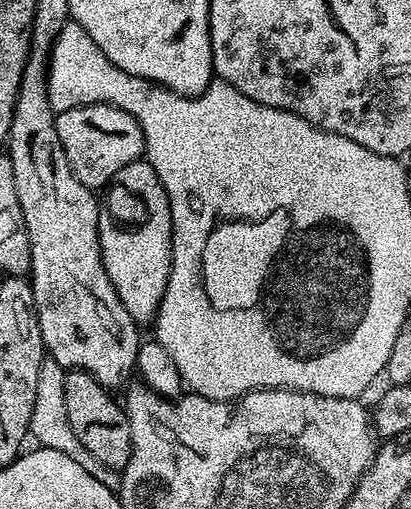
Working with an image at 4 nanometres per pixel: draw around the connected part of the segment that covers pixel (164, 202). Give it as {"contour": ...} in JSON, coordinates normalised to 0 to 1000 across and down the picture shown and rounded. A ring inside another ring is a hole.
{"contour":[[[350,310],[319,318],[299,326],[299,334],[282,338],[270,360],[253,371],[251,383],[236,411],[236,450],[251,523],[260,530],[260,546],[270,546],[270,562],[280,562],[280,578],[290,578],[290,593],[309,601],[309,617],[319,617],[331,637],[353,640],[360,629],[365,635],[380,623],[397,593],[397,578],[406,570],[406,546],[416,538],[421,438],[411,391],[387,358],[387,342],[377,342],[377,334]]]}

